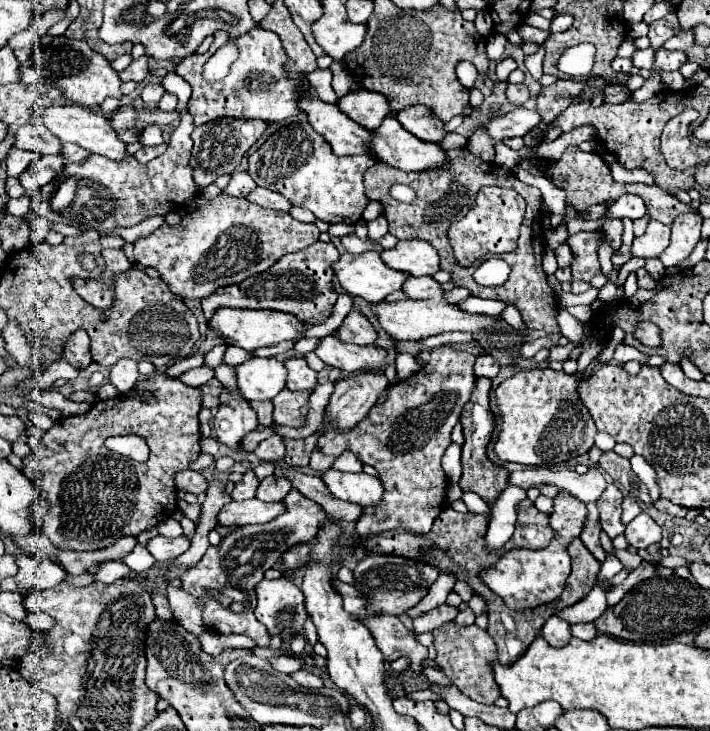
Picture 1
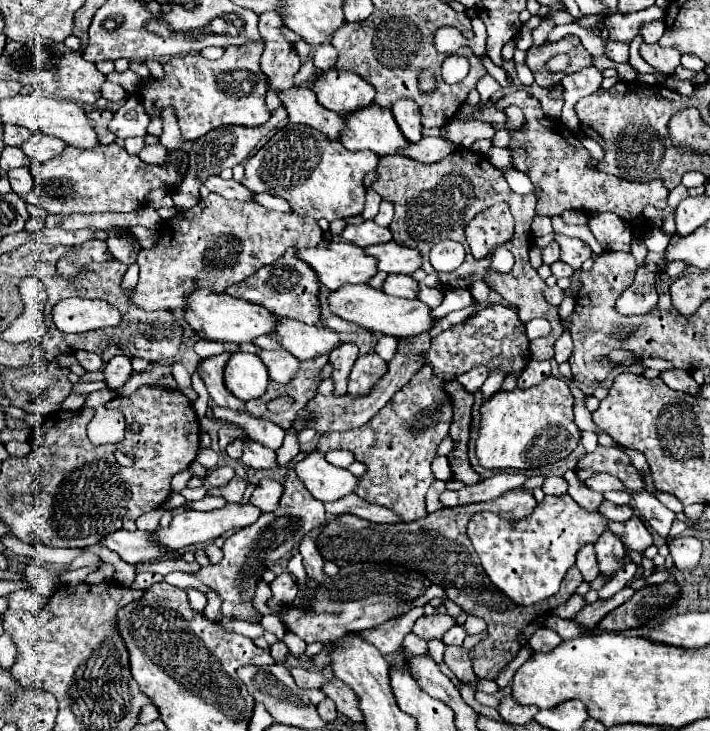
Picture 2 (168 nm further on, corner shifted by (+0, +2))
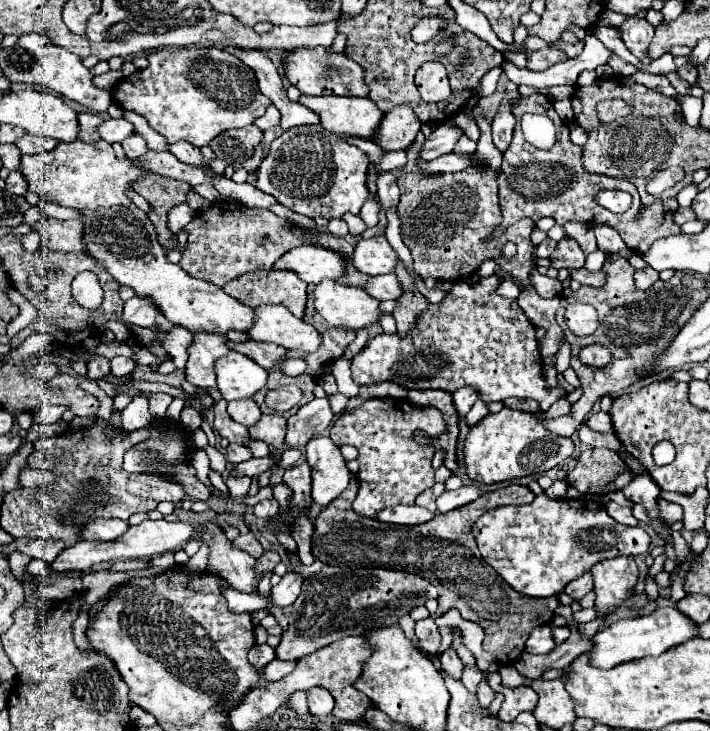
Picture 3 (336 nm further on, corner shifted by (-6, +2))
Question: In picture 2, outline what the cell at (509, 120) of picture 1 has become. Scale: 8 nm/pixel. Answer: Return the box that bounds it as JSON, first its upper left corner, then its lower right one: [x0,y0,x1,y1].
[443,120,495,148]

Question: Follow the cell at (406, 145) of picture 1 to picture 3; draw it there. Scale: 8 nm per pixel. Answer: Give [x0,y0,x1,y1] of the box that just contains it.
[299,96,383,140]

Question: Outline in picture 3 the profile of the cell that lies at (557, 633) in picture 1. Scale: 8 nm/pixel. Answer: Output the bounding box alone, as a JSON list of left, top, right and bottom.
[525,626,555,654]

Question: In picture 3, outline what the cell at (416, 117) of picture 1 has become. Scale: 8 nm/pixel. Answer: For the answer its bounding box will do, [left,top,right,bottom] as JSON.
[375,106,421,152]

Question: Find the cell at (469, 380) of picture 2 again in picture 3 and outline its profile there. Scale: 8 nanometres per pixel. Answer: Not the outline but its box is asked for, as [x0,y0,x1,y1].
[453,386,477,418]

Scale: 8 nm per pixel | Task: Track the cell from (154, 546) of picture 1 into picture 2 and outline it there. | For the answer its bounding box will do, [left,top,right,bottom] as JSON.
[101,530,173,564]

